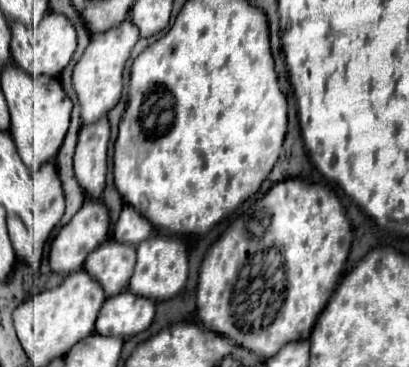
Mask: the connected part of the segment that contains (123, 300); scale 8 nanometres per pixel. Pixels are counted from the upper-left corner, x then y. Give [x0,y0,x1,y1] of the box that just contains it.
[95,290,156,338]

